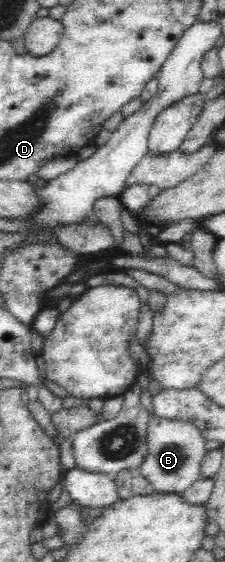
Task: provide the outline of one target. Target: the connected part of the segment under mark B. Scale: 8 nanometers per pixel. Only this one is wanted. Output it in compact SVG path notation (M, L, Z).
M149 416L147 422L147 454L139 464L137 474L147 479L155 493L182 493L204 478L201 474L202 458L209 452L207 439L192 422L178 418Z

